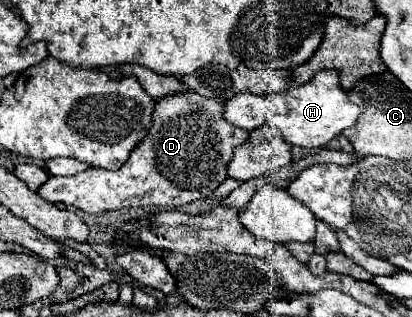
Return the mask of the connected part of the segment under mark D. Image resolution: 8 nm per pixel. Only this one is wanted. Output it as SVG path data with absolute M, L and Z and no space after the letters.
M193 90L159 98L153 116L155 120L149 134L119 170L93 168L93 180L87 180L87 170L71 178L51 176L37 194L47 202L71 204L89 214L143 206L181 208L189 202L207 198L227 180L227 164L233 158L235 146L249 138L247 130L223 118L223 102L203 98Z

